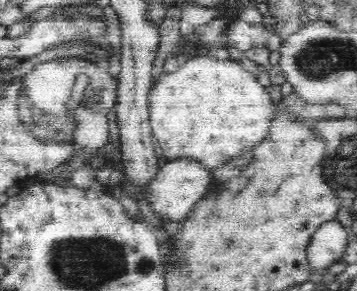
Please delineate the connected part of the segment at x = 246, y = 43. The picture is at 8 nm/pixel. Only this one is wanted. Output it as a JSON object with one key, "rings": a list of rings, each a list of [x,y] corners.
{"rings":[[[237,18],[228,28],[229,45],[239,51],[246,51],[253,47],[266,47],[270,51],[278,51],[285,41],[275,27],[268,27],[264,23],[247,23]]]}

